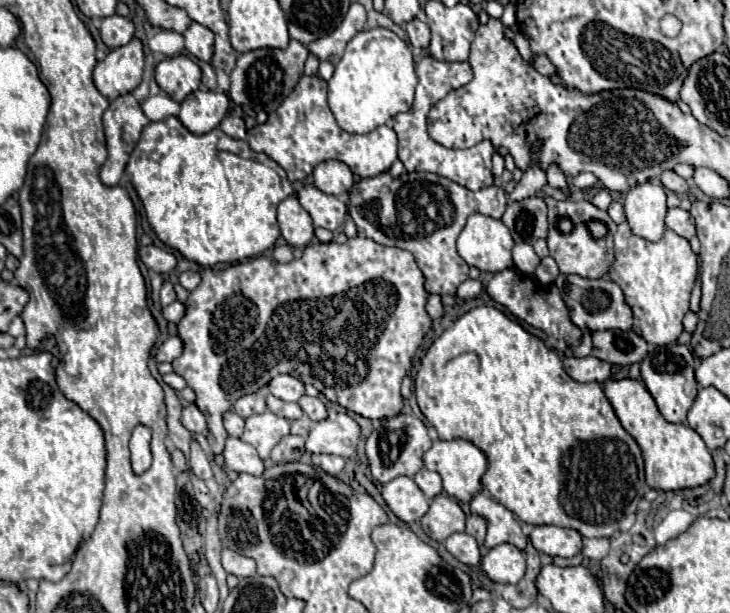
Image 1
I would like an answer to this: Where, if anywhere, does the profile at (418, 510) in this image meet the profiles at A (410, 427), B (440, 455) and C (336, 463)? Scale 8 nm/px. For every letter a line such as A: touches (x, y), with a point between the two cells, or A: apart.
A: touches (398, 476)
B: apart
C: apart

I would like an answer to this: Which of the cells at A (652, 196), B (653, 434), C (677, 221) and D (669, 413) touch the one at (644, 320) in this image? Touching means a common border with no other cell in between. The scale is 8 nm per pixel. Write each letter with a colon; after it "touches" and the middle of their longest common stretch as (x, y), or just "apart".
A: touches (644, 237)
B: apart
C: touches (678, 234)
D: touches (665, 344)

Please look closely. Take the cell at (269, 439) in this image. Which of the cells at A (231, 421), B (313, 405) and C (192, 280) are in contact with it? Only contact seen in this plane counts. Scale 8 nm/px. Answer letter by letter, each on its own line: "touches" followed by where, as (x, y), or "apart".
A: touches (244, 428)
B: apart
C: apart

